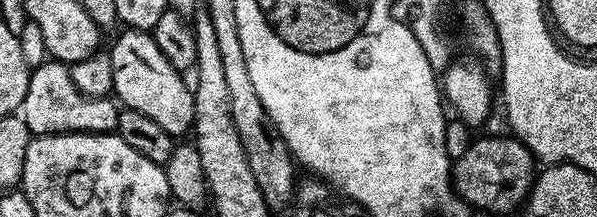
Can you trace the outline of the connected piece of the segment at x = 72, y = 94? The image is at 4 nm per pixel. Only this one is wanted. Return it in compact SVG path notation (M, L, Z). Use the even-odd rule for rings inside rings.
M52 60L45 61L41 66L32 67L27 84L27 96L23 100L19 114L23 119L23 124L33 136L38 134L111 134L116 131L119 124L119 106L112 97L88 98L83 96L79 88L75 88L75 80L71 80L69 66L64 62Z

